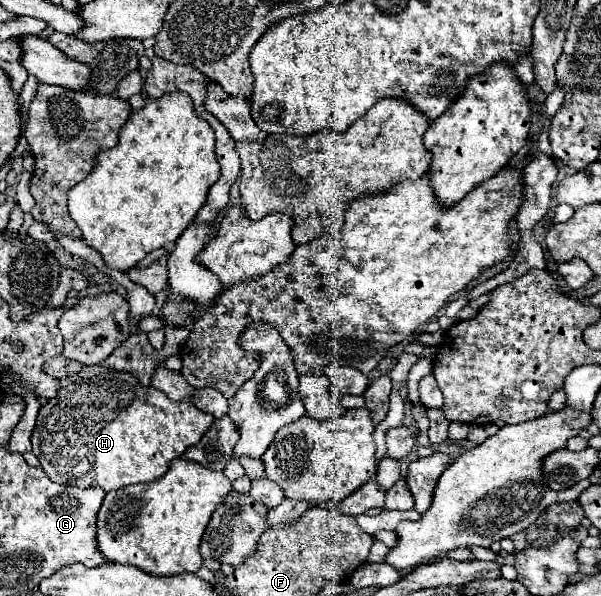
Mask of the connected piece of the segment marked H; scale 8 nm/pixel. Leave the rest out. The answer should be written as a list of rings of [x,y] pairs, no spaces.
[[[96,364],[60,380],[58,394],[42,404],[32,432],[32,452],[52,482],[66,486],[92,484],[100,486],[104,492],[110,492],[130,484],[154,482],[162,478],[170,462],[180,458],[186,448],[198,444],[212,422],[214,416],[198,410],[190,400],[184,400],[182,404],[172,402],[156,388],[142,388],[128,372],[106,372],[100,364]]]

